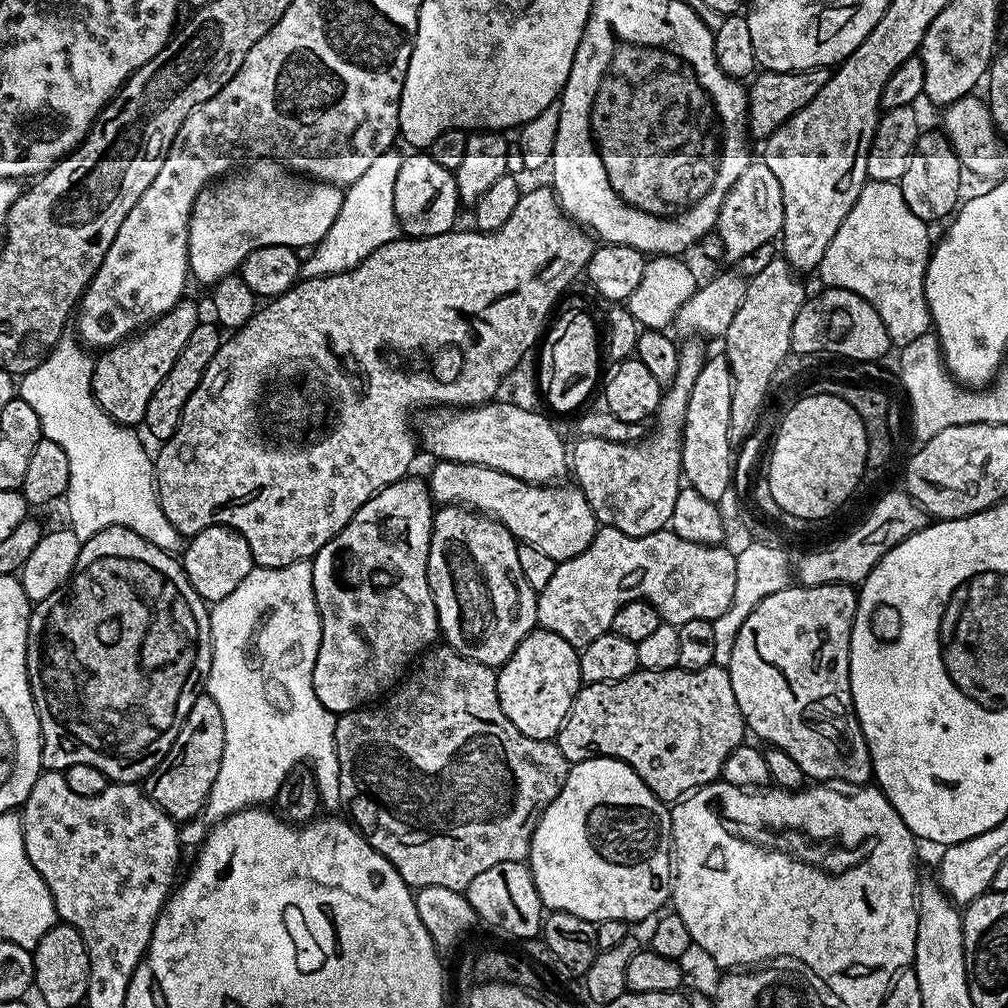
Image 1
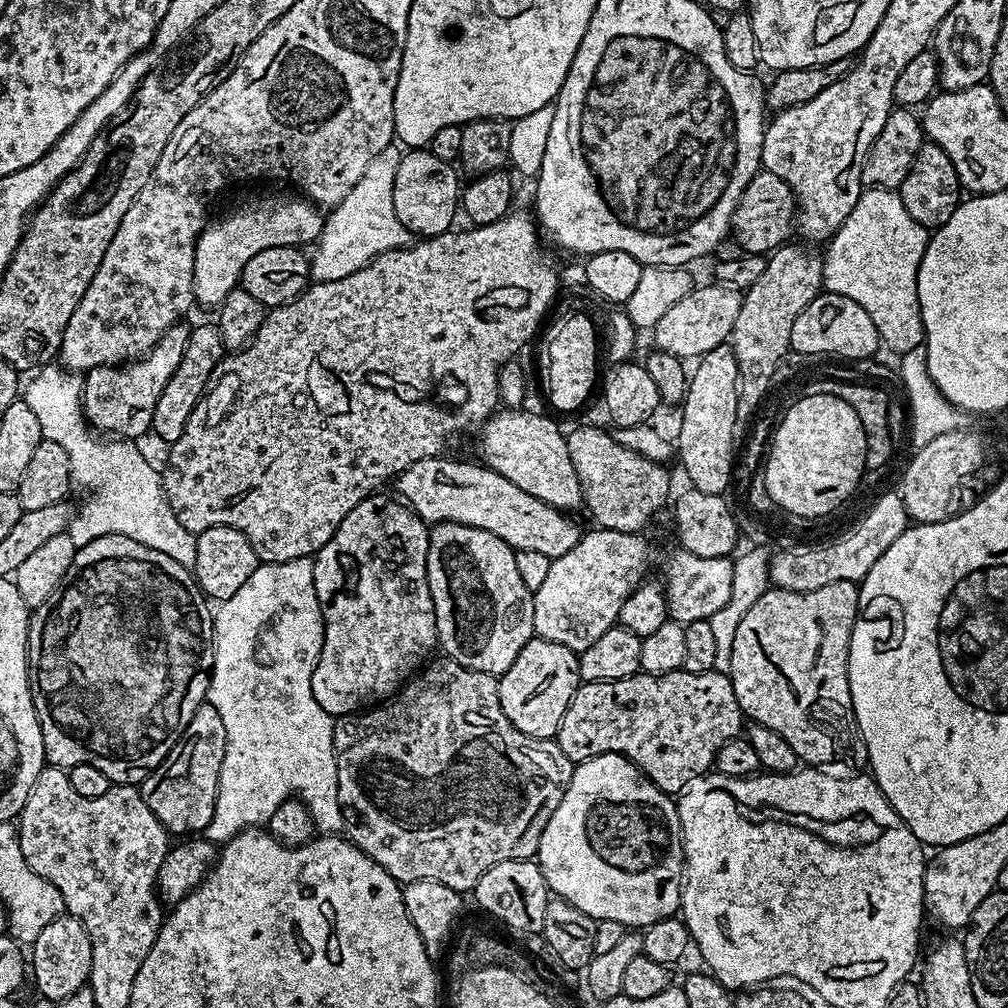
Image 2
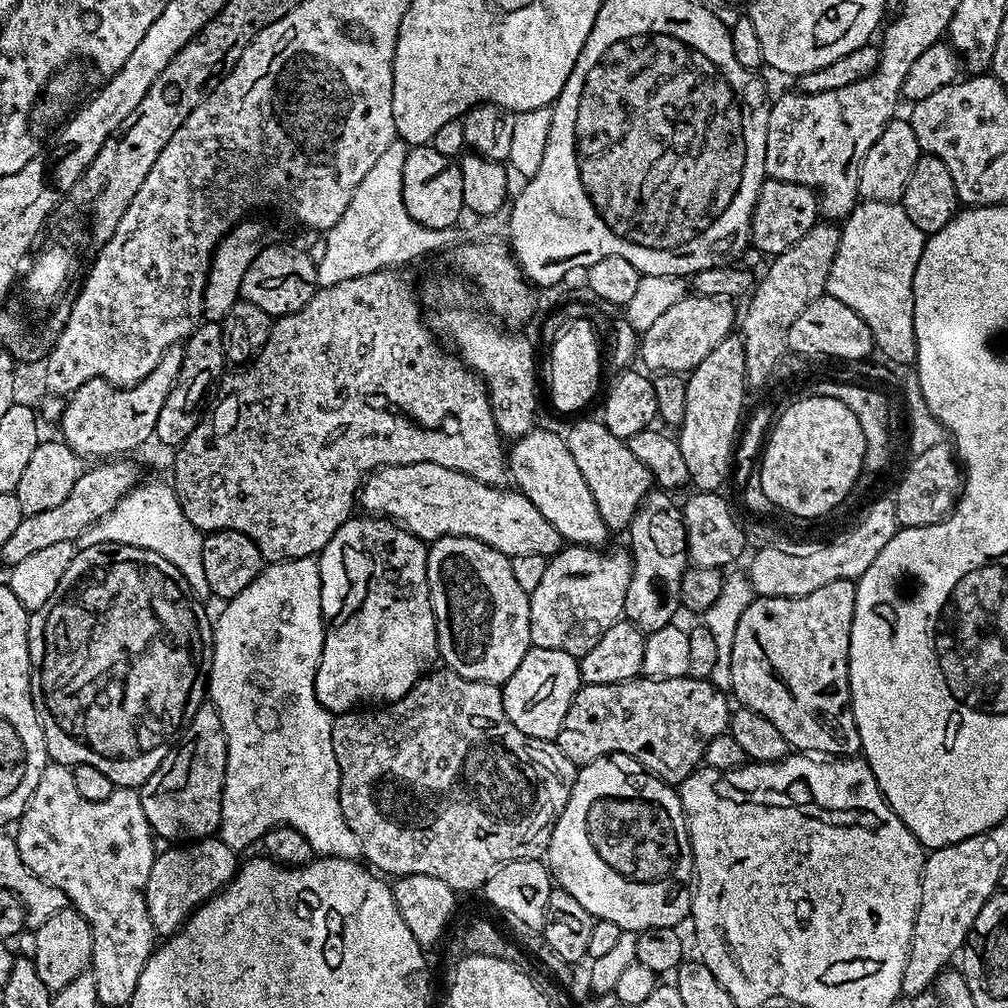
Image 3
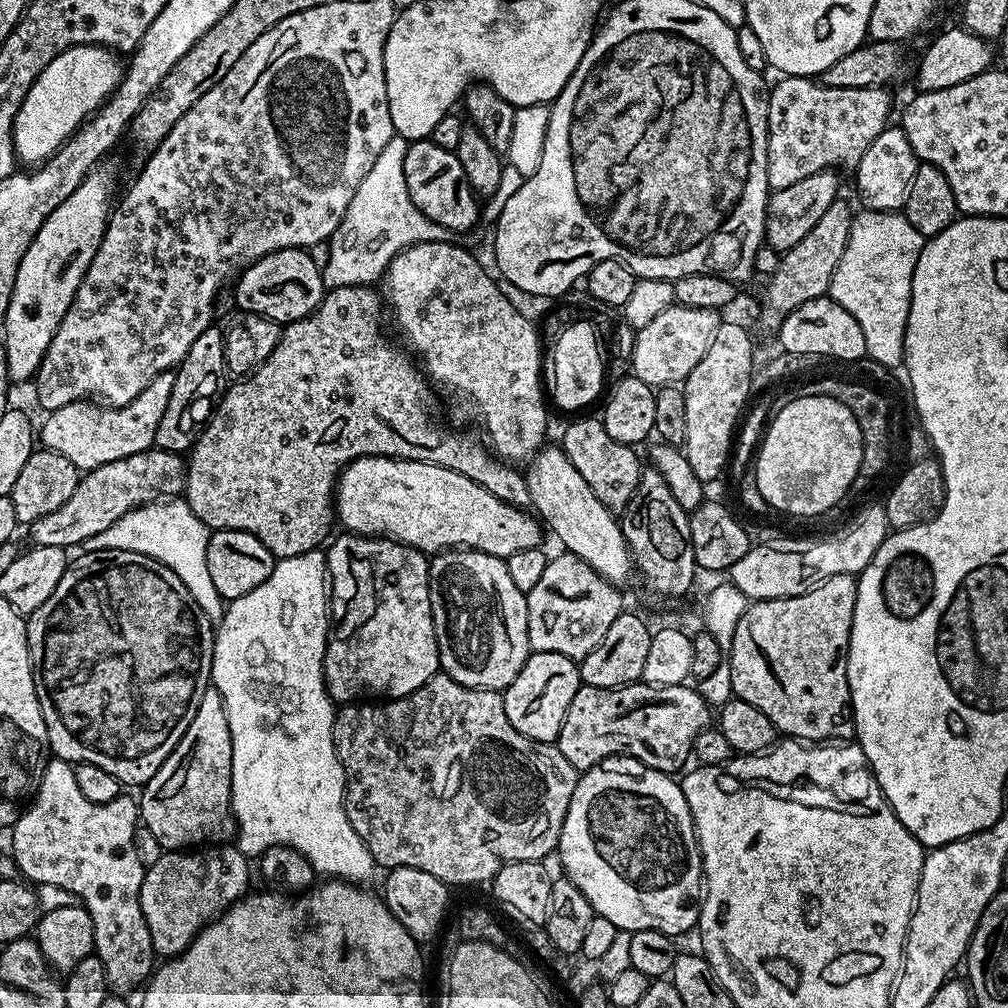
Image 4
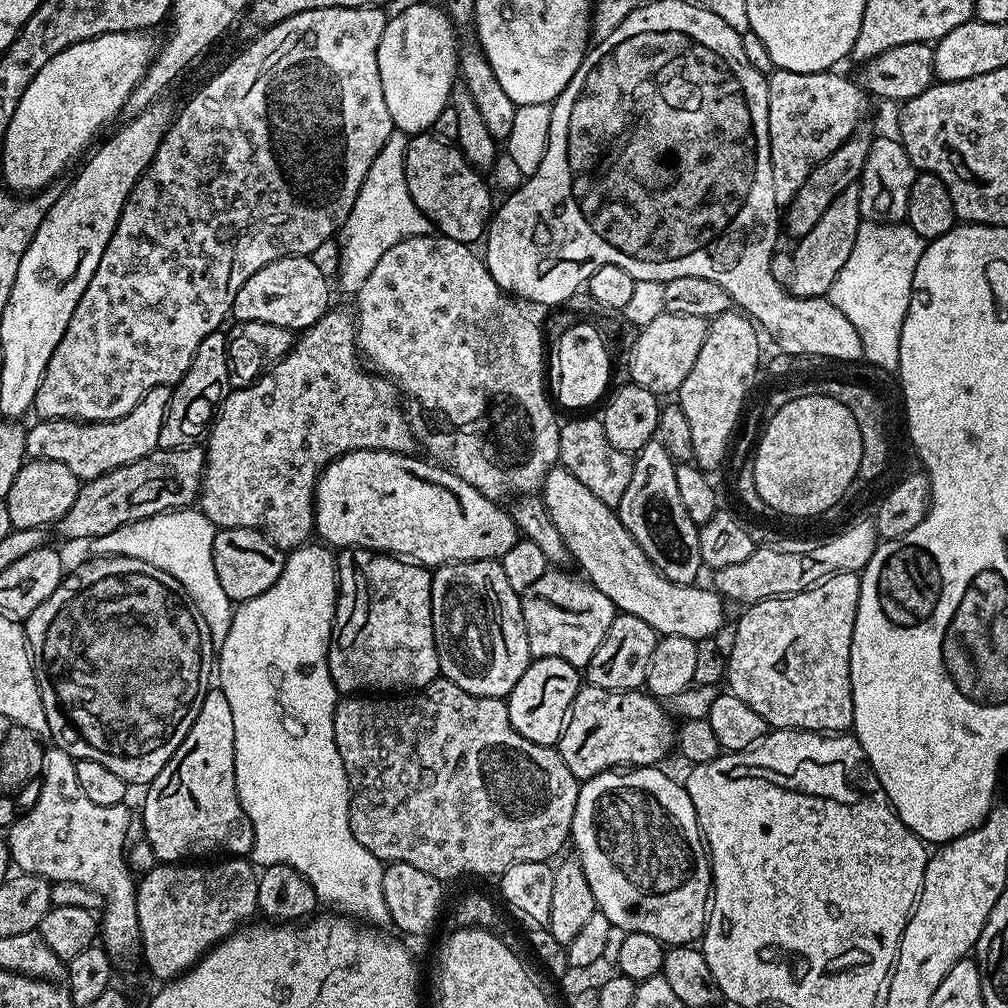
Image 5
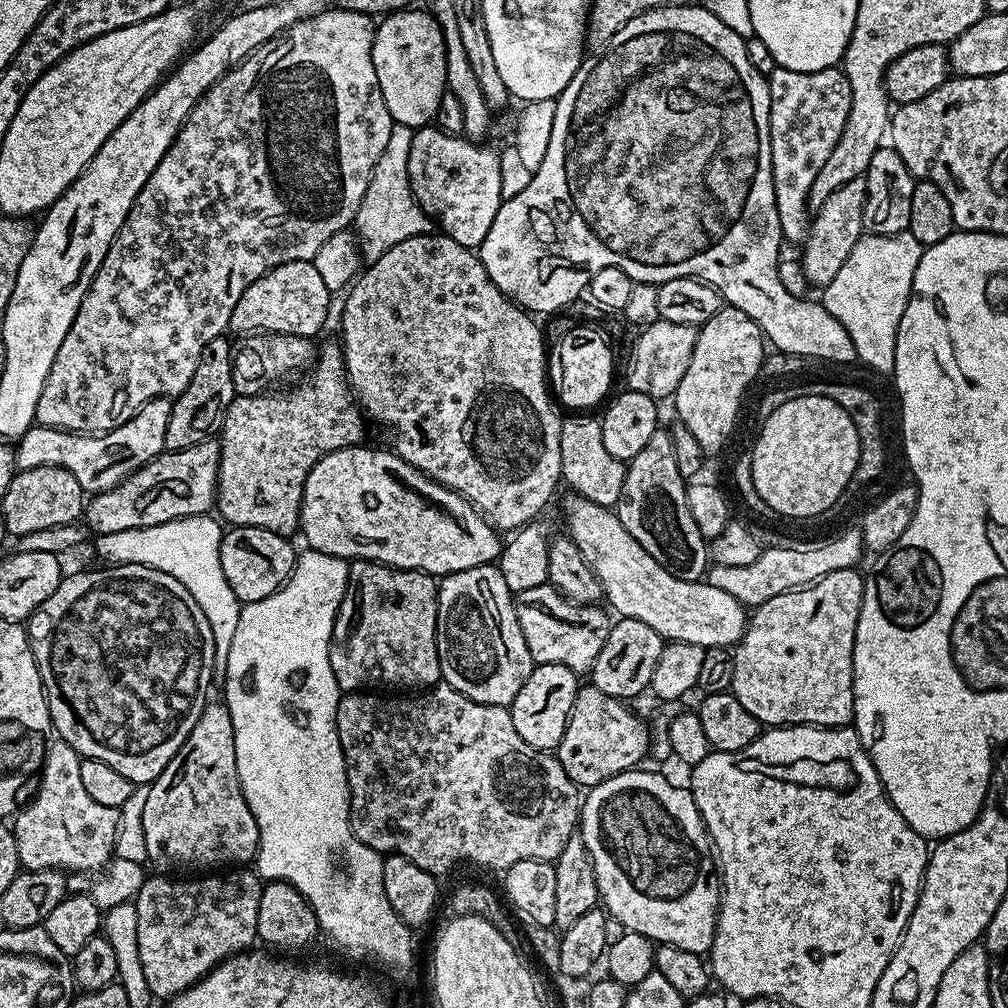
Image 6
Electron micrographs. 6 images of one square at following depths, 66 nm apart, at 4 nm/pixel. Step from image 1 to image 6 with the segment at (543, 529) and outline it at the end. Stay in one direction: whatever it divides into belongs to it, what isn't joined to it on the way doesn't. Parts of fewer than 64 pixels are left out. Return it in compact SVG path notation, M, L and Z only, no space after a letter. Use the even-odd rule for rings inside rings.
M353 446L334 450L326 454L310 470L310 474L304 483L302 490L302 502L300 503L300 526L299 535L304 535L305 545L308 548L318 550L322 554L334 554L349 562L353 560L373 560L379 564L388 564L391 568L410 568L414 572L426 572L433 578L443 578L458 570L470 570L474 566L491 564L499 561L502 547L502 536L492 523L480 513L465 496L459 496L453 488L447 488L437 480L431 480L424 472L419 472L414 466L410 466L395 451L383 452L380 448L364 448L365 446Z

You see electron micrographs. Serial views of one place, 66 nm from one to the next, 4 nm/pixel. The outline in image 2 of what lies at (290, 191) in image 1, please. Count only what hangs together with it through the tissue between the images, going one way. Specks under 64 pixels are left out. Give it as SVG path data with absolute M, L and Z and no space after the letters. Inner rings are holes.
M268 196L257 204L248 204L230 213L217 224L212 222L205 227L196 243L192 287L192 295L199 307L201 304L204 308L219 309L222 301L235 293L242 270L246 262L254 258L254 254L270 250L270 246L305 246L319 241L320 232L324 229L325 213L311 200L299 199L279 200L276 196Z

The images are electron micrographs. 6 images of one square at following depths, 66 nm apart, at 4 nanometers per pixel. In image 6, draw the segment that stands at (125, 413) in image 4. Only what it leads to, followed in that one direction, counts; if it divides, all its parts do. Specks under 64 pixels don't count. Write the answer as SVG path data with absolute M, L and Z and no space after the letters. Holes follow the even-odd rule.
M160 396L146 402L130 419L114 430L103 434L81 434L66 432L63 428L33 426L15 441L16 467L21 472L34 470L38 466L62 466L78 478L85 493L105 492L118 482L122 482L143 464L148 464L155 456L165 451L166 425L170 422L172 400Z

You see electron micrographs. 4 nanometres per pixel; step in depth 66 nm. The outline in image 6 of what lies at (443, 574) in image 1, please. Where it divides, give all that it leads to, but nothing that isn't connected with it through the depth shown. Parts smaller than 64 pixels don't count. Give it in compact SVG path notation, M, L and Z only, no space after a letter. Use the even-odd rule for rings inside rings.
M495 563L458 570L443 577L436 589L436 649L443 683L466 694L474 702L511 705L518 690L530 678L534 661L518 626L514 593L507 588L506 579Z

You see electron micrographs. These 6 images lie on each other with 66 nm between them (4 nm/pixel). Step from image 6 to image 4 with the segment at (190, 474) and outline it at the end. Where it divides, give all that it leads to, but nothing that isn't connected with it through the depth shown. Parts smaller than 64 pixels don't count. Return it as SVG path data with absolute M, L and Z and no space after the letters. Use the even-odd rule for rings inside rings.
M151 447L147 452L130 454L126 458L118 458L118 462L110 462L106 466L89 468L81 475L78 486L58 510L51 514L42 514L30 526L31 543L37 548L42 546L58 546L65 550L82 546L94 534L102 534L102 530L110 530L122 514L144 504L155 504L161 498L176 498L184 490L184 474L186 460L179 452L163 452L158 447Z

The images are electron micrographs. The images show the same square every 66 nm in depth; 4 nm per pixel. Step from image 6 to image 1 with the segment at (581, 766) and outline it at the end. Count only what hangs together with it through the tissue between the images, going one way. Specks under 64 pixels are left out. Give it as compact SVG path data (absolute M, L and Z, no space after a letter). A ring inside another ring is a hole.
M713 662L693 672L680 667L665 672L638 670L613 684L584 684L577 692L554 743L569 762L589 760L595 756L613 756L626 762L657 798L675 802L702 786L717 783L726 758L730 758L733 750L745 740L744 715L738 710L728 669Z

